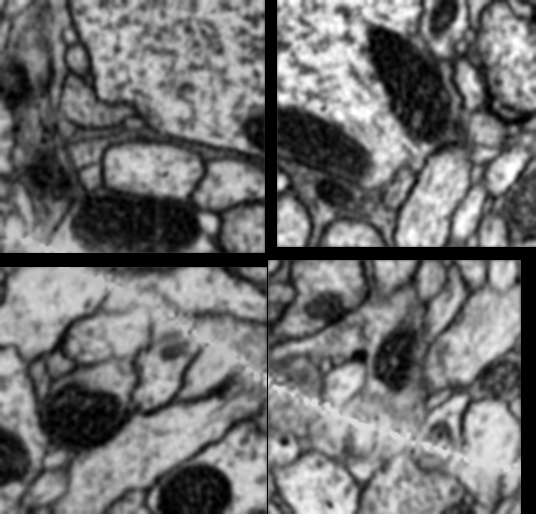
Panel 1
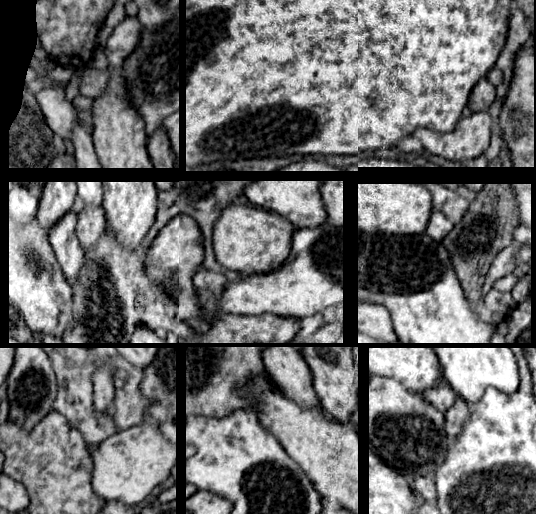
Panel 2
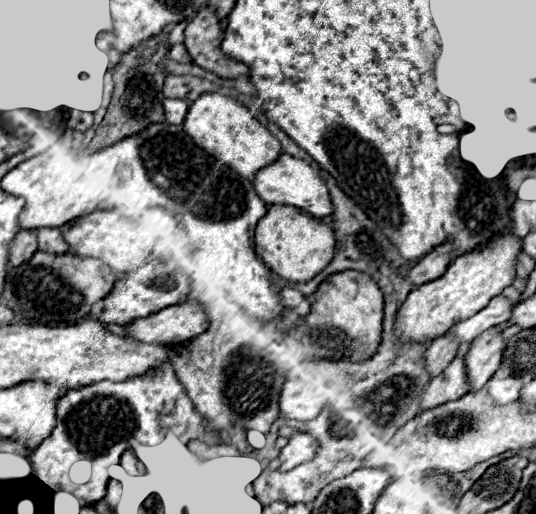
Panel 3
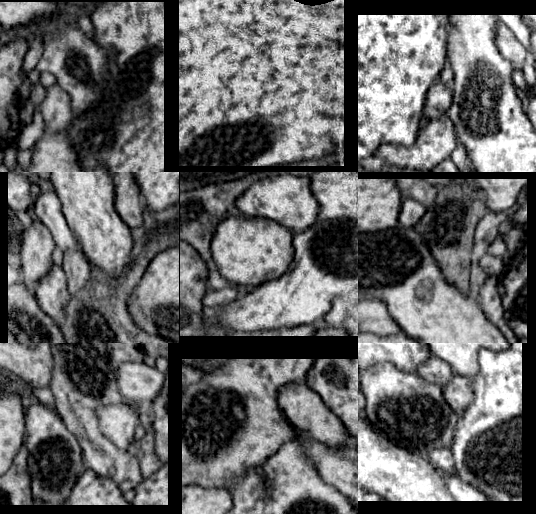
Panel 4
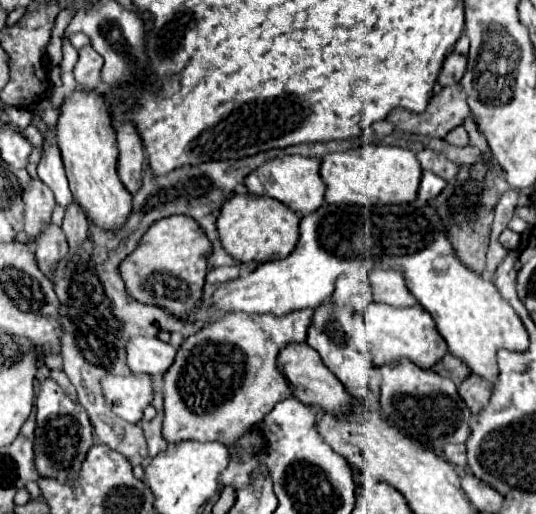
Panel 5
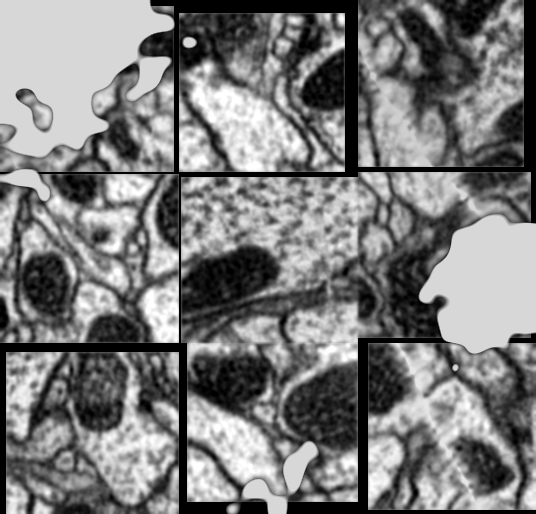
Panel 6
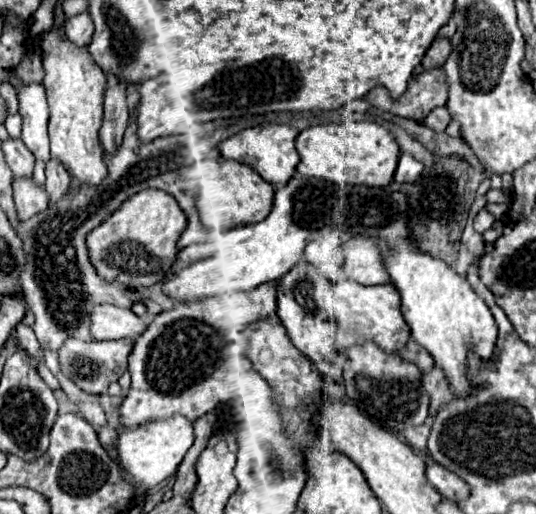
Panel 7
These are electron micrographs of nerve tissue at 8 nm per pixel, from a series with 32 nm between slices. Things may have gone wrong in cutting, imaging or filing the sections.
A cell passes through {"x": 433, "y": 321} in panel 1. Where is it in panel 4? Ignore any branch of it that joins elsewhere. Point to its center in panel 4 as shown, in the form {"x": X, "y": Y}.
{"x": 52, "y": 294}

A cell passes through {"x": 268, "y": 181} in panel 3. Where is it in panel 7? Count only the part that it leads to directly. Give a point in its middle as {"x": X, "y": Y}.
{"x": 270, "y": 150}

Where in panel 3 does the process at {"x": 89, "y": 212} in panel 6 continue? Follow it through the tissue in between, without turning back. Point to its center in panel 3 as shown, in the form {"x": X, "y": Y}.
{"x": 301, "y": 447}

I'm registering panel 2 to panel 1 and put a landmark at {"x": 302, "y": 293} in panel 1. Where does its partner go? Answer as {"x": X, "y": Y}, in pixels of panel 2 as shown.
{"x": 188, "y": 278}

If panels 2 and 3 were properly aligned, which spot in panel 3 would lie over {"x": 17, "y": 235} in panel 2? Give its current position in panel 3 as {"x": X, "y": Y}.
{"x": 481, "y": 418}

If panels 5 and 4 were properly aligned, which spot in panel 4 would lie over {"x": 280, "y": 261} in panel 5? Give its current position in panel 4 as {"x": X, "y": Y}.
{"x": 274, "y": 280}

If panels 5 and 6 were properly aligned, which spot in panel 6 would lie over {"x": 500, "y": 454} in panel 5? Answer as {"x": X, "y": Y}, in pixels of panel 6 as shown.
{"x": 306, "y": 411}

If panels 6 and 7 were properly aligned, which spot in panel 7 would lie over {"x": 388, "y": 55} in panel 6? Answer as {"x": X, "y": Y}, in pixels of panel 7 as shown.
{"x": 80, "y": 37}

